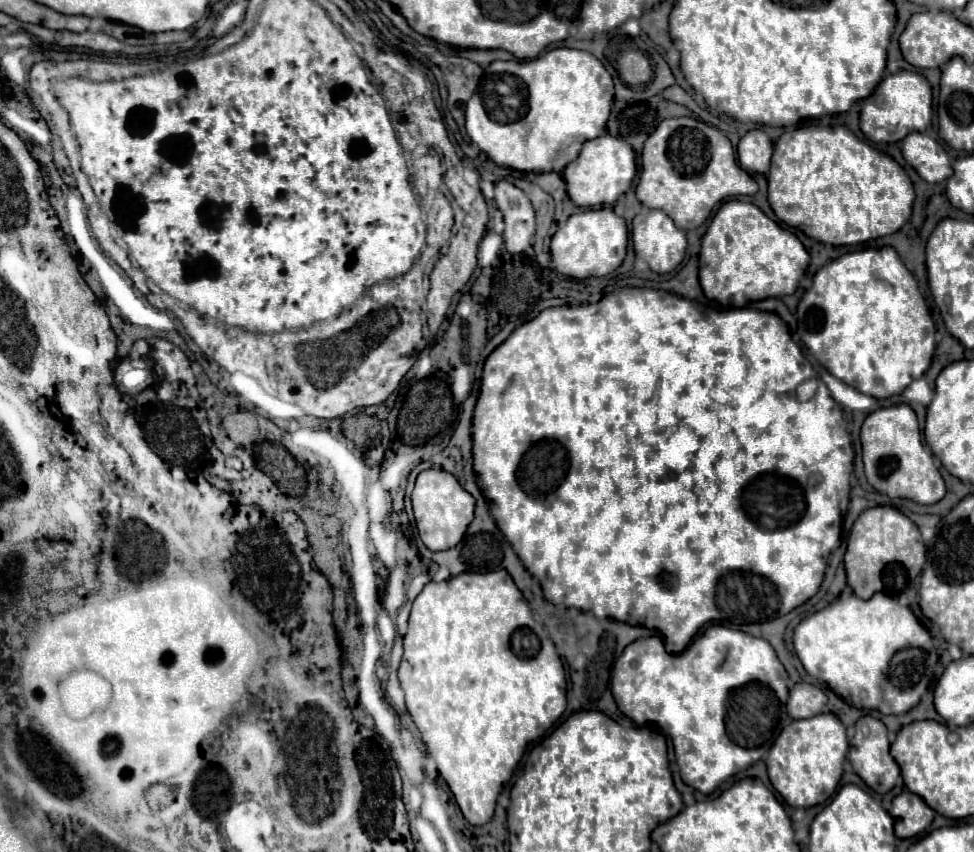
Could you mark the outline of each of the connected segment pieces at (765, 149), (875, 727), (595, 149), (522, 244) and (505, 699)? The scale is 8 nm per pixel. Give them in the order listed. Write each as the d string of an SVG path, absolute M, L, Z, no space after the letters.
M750 130L738 142L738 162L746 172L766 174L772 158L772 140L762 130Z
M862 716L856 722L856 736L850 740L850 752L848 752L848 760L854 768L854 772L874 790L874 792L890 792L894 788L894 782L900 776L900 768L896 764L896 760L890 756L890 742L886 736L886 726L872 716Z
M604 134L600 138L588 140L582 146L580 156L564 168L562 176L566 180L568 196L576 206L592 208L592 206L602 206L602 204L614 204L618 196L624 194L632 186L632 180L636 176L634 150L626 140Z
M500 180L494 186L494 200L504 214L504 244L508 252L520 254L532 246L534 208L528 196L514 184Z
M494 570L494 572L484 572L484 574L480 574L480 572L464 572L462 576L454 576L454 578L444 580L444 582L434 582L434 580L428 582L424 586L424 590L416 596L416 600L412 604L412 610L410 610L408 632L404 636L404 658L402 658L402 664L398 668L398 678L400 678L400 686L402 686L404 694L406 694L406 708L408 708L414 724L418 726L418 730L422 734L422 740L424 740L424 744L428 748L428 754L432 754L432 758L436 760L438 772L446 780L446 784L450 786L452 794L456 796L456 802L458 802L464 818L470 824L476 824L476 826L490 822L490 818L494 814L496 798L498 798L498 794L502 790L502 784L510 780L516 764L520 762L520 758L524 754L526 744L530 740L536 740L542 734L546 734L554 726L554 722L560 718L560 714L566 710L566 694L564 694L566 678L564 678L562 660L556 654L556 646L550 640L550 636L546 634L544 626L534 622L526 598L522 596L522 592L518 590L518 586L514 584L514 580L510 578L510 574L506 570Z

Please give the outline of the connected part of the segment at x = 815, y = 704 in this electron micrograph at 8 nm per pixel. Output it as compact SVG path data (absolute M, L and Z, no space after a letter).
M798 682L792 690L790 690L790 698L788 698L788 716L790 718L812 718L820 712L826 710L826 694L812 684L806 682Z

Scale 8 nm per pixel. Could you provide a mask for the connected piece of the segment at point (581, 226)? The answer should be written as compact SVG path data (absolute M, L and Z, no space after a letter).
M610 208L586 210L572 214L562 228L552 236L552 262L556 270L570 278L588 278L588 276L606 276L614 272L624 256L628 244L628 228L624 218L616 216Z

